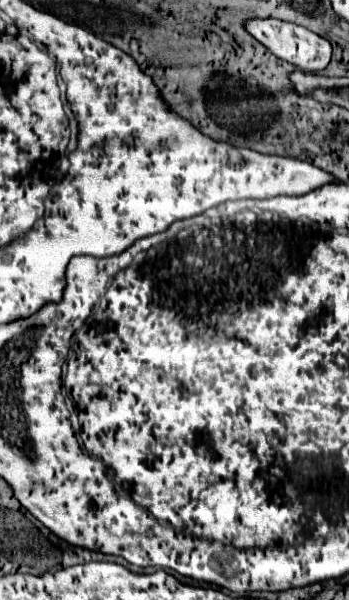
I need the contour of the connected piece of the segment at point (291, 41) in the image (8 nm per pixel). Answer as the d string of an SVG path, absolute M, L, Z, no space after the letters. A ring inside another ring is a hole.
M268 17L268 19L248 19L246 31L256 41L260 41L268 51L272 51L278 59L288 61L288 63L296 65L298 69L304 69L304 71L322 71L330 63L330 55L332 55L330 41L320 37L320 35L316 35L314 31L310 31L306 27L296 25L296 23L288 23L288 21L274 19L274 17Z

